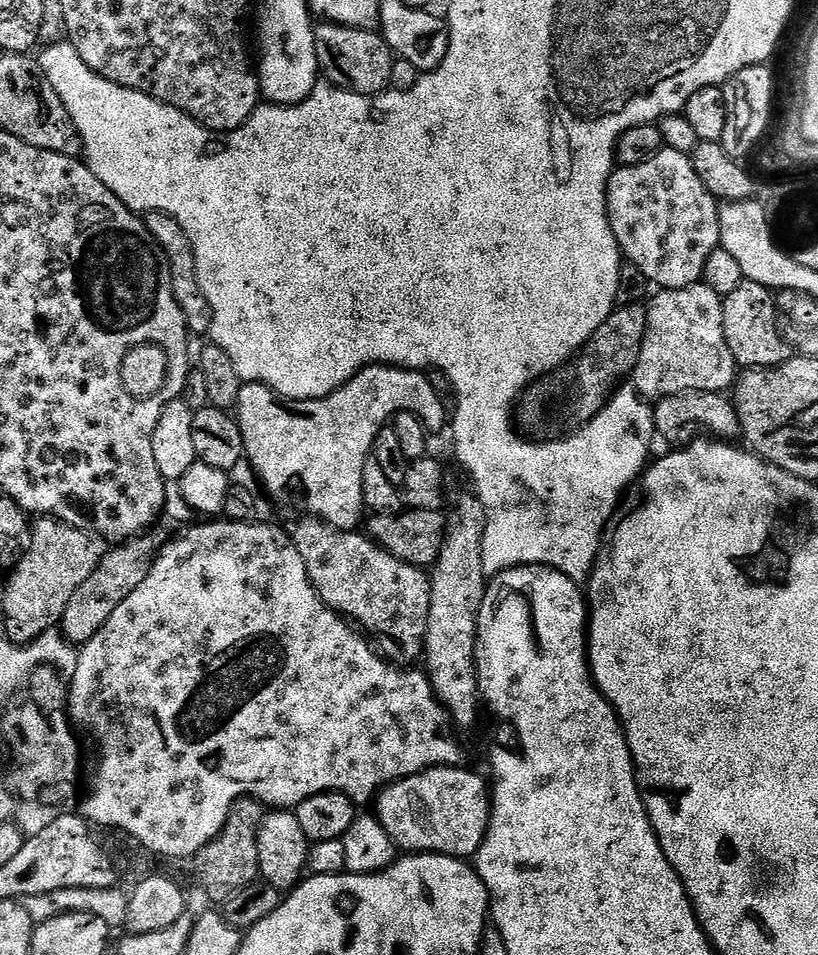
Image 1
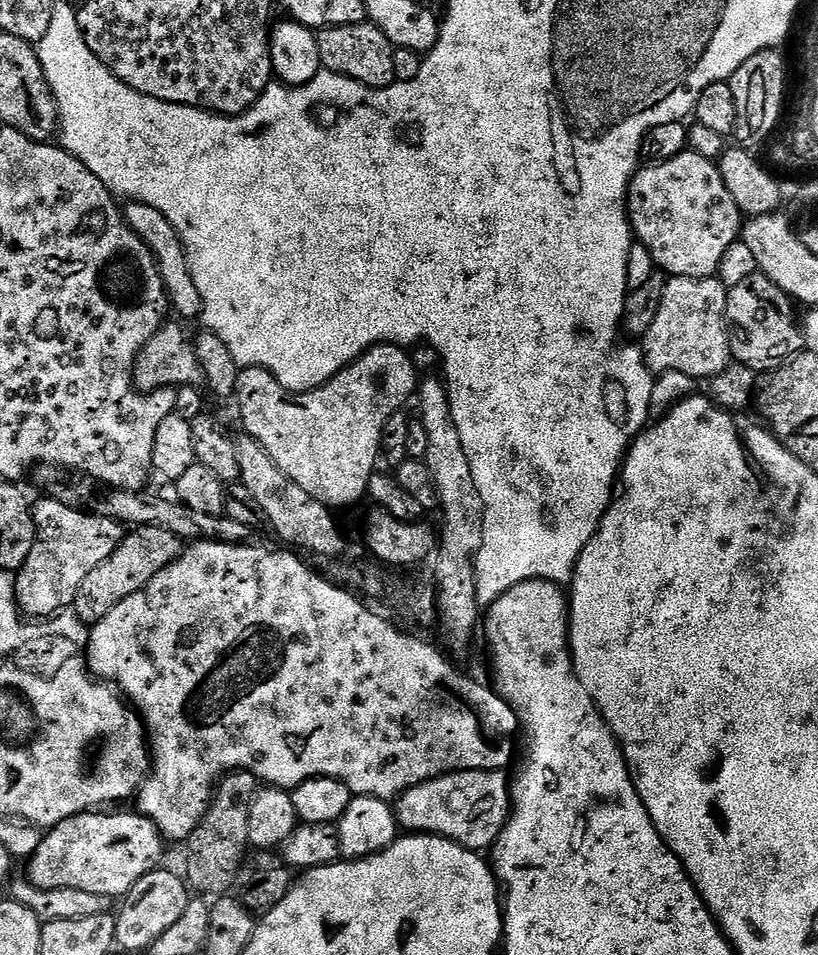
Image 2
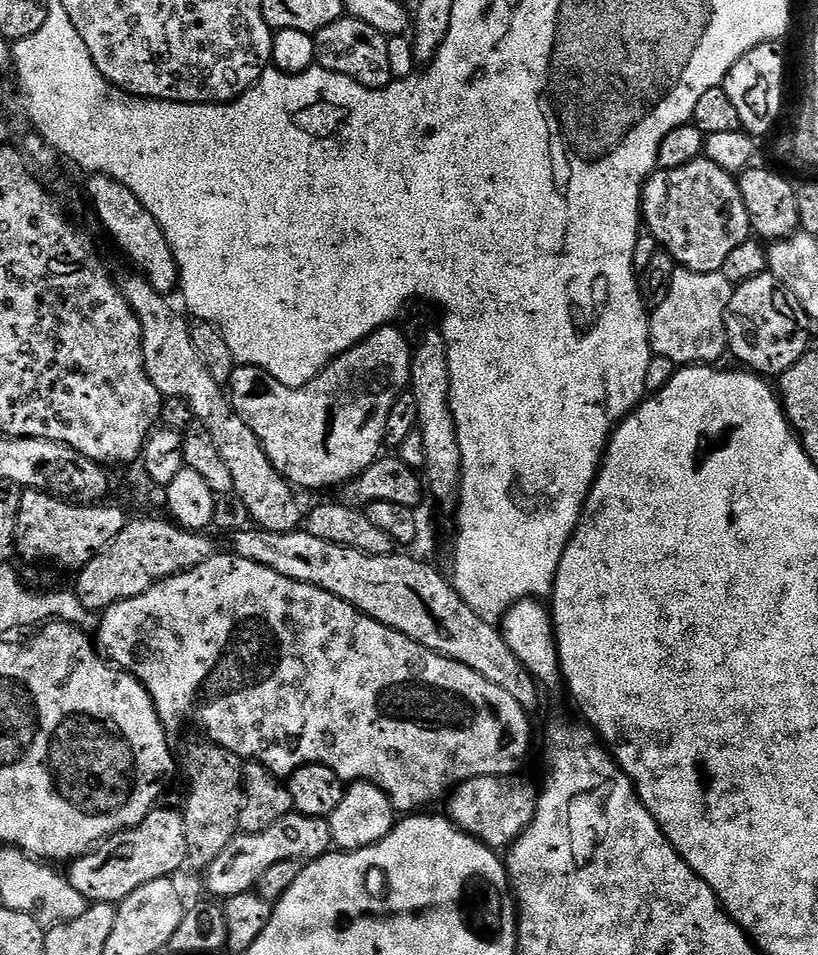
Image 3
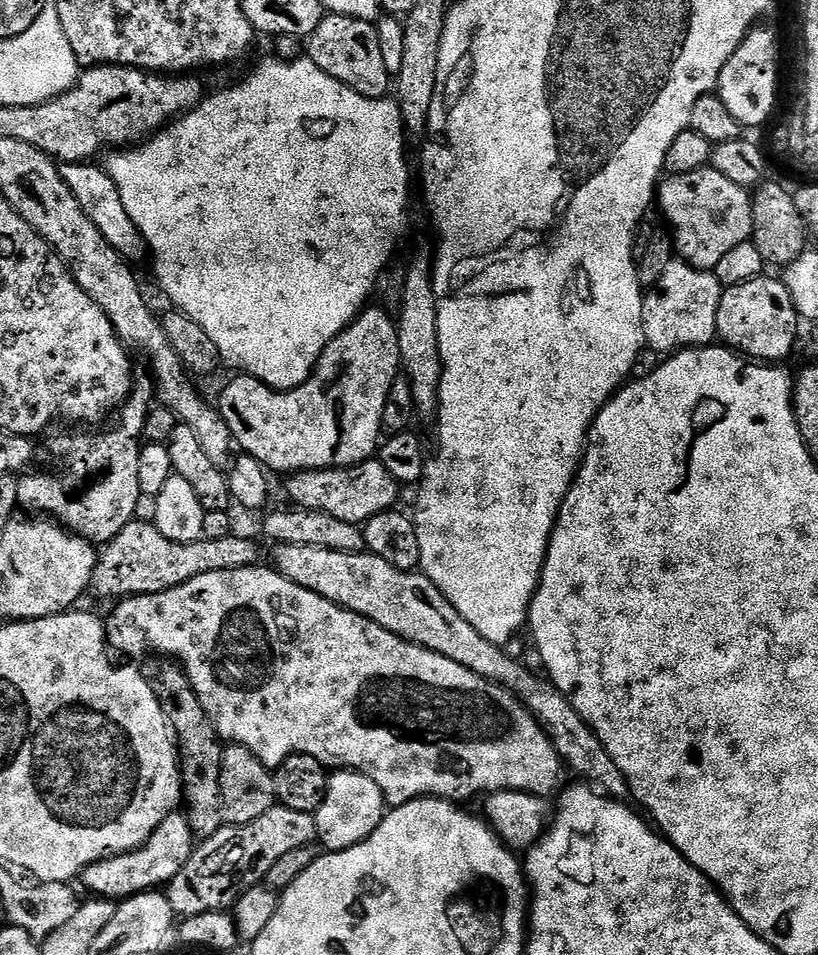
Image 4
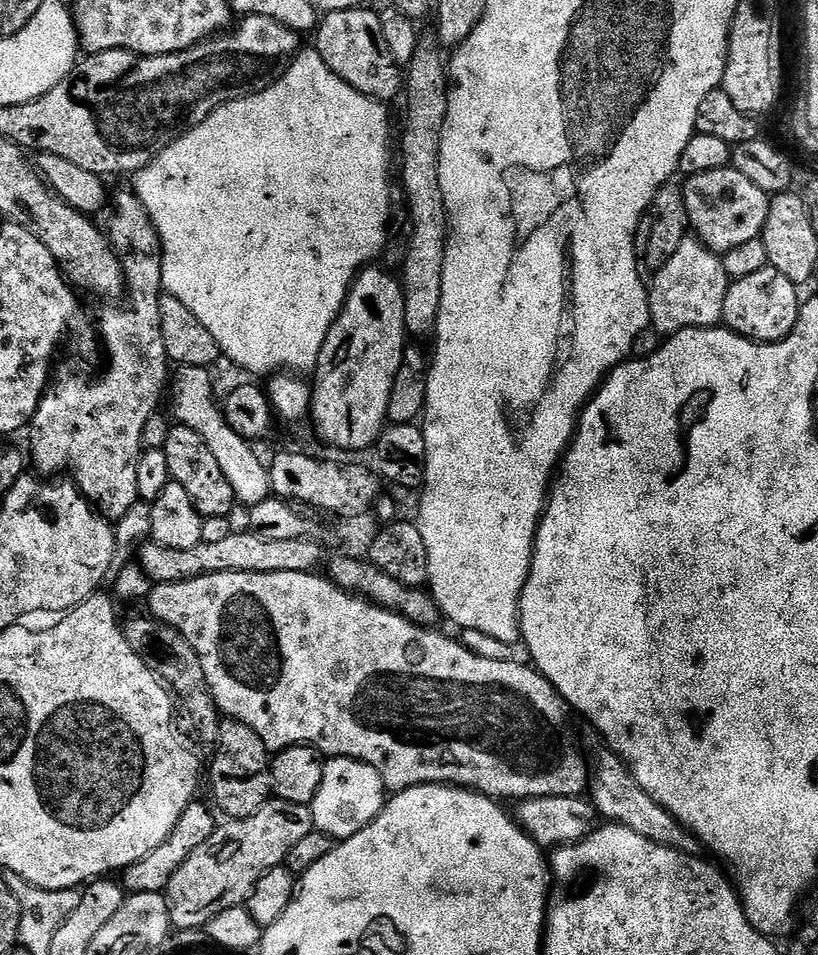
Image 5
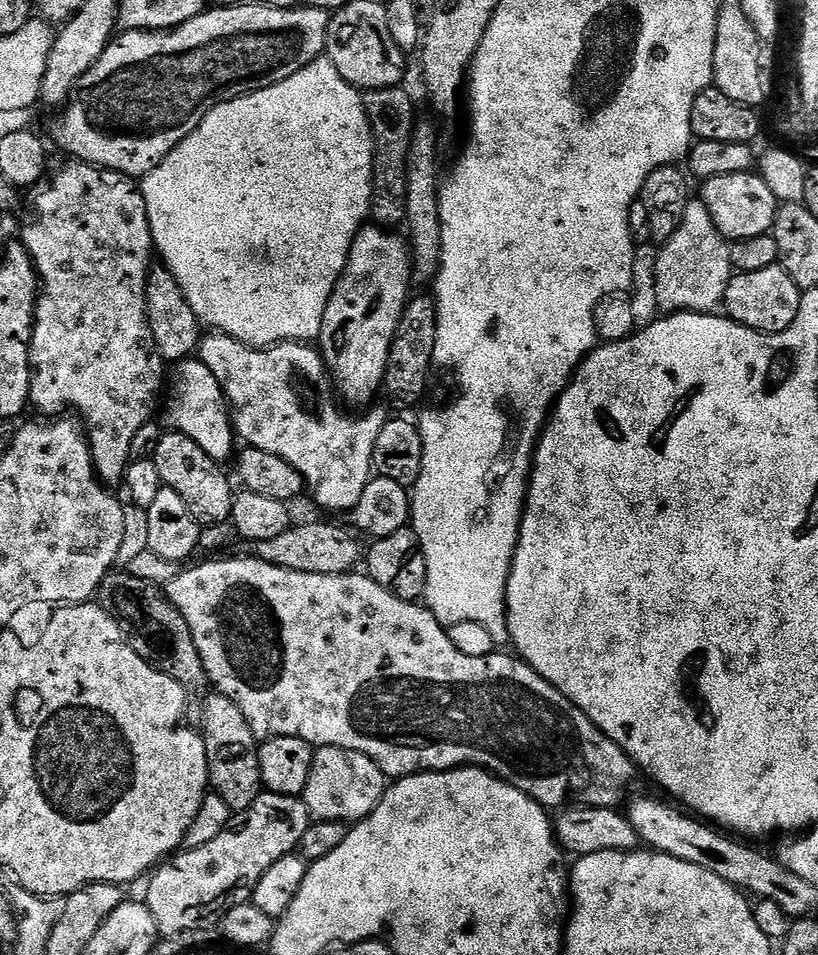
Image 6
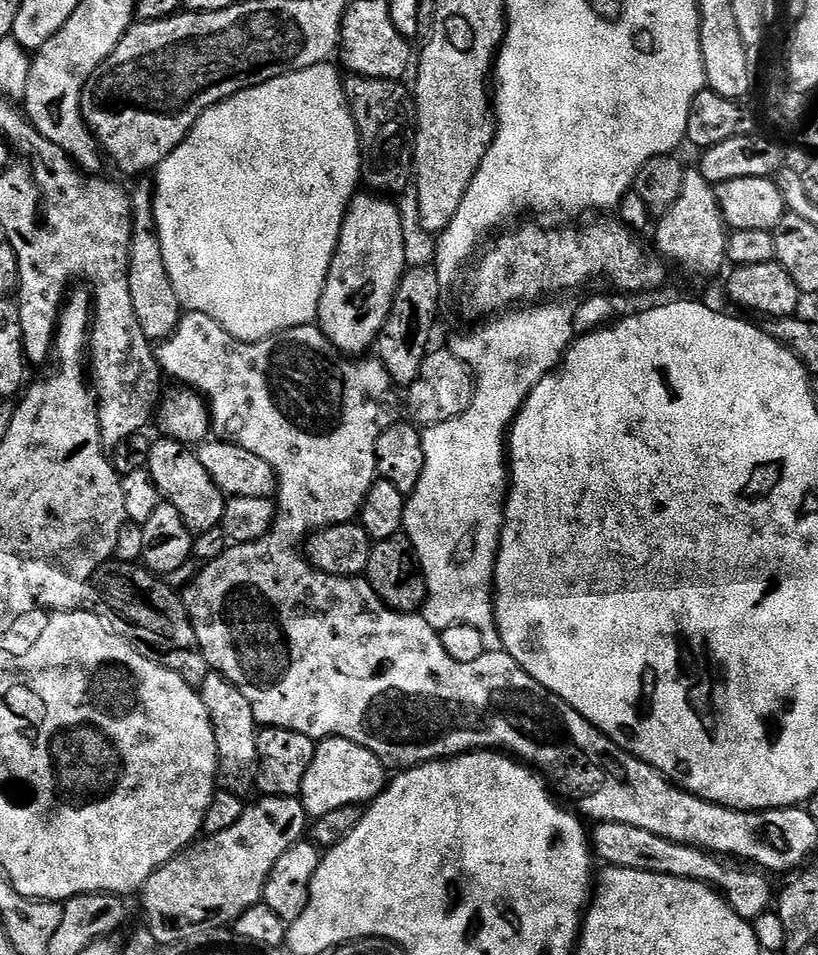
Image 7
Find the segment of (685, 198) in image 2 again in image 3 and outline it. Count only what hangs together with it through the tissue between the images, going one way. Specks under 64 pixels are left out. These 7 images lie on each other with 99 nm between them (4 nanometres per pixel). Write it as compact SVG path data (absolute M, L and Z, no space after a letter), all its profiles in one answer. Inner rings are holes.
M703 158L678 170L653 172L640 194L640 215L657 245L689 272L721 271L727 256L753 235L737 177Z

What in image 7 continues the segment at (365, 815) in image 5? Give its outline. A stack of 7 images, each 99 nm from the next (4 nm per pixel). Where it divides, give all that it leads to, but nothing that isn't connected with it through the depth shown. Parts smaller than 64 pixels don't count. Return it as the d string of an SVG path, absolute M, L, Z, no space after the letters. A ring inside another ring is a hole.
M329 736L328 739L319 741L314 754L314 762L310 762L310 770L306 770L306 782L302 782L302 790L298 797L304 805L304 811L309 817L325 816L334 810L342 810L342 806L367 806L384 791L386 787L386 766L373 752L366 750L366 746L358 746L358 742L350 742L346 738Z

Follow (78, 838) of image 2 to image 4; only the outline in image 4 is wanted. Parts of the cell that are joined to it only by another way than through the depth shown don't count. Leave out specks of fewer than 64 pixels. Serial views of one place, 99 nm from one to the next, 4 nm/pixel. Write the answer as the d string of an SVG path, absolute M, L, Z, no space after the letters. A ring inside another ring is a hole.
M177 810L164 819L158 830L141 848L94 862L84 869L82 881L84 880L85 886L92 891L89 893L97 897L117 902L125 901L142 892L160 890L171 884L175 876L184 869L186 862L190 862L197 847L198 836L191 819L183 811Z

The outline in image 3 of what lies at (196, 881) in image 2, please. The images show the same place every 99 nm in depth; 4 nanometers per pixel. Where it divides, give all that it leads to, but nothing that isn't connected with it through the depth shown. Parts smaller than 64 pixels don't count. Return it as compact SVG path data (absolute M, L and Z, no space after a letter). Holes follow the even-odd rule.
M211 742L192 744L184 756L184 772L188 775L188 805L182 808L184 825L186 826L187 863L199 870L207 870L210 862L230 846L230 842L240 832L240 811L244 805L244 766L238 754L226 750Z

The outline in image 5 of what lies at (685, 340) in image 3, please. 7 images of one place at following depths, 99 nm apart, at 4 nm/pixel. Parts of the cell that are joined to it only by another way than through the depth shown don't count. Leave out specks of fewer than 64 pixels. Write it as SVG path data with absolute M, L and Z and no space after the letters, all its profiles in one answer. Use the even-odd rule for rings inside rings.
M686 238L682 246L666 262L666 266L651 273L648 305L652 315L651 327L667 338L687 328L715 328L724 319L724 303L730 283L723 259L695 238Z

